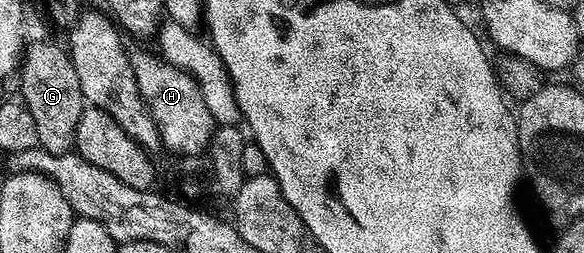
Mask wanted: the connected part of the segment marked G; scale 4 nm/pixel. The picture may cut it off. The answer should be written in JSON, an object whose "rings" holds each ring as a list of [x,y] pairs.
{"rings":[[[40,39],[25,46],[18,68],[20,79],[19,98],[30,109],[34,125],[38,125],[38,146],[55,155],[73,150],[76,146],[78,121],[86,106],[82,85],[78,85],[78,73],[74,73],[72,57],[63,46]]]}

